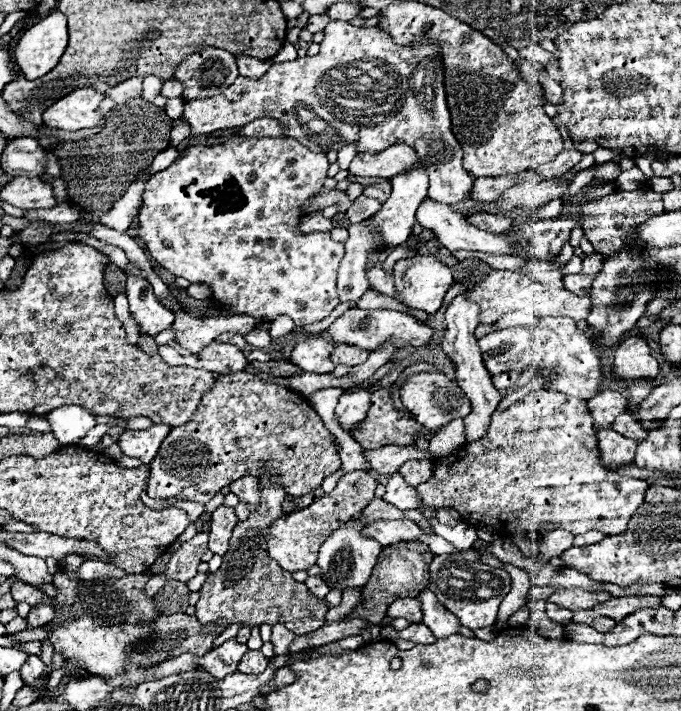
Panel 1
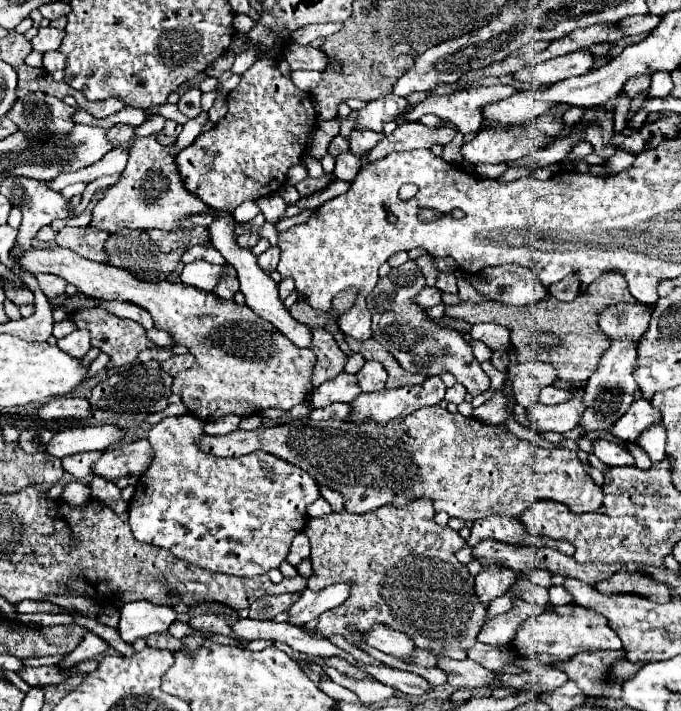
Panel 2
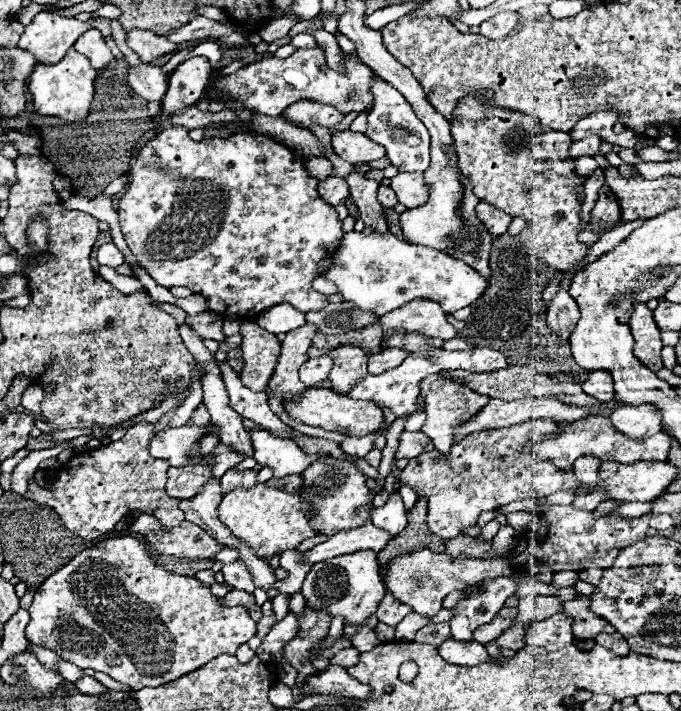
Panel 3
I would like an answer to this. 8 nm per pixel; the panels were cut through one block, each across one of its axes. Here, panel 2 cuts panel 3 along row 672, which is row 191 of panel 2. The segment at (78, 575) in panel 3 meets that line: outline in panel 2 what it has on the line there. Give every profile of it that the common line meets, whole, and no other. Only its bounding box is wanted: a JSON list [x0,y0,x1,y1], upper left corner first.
[90,136,210,232]

